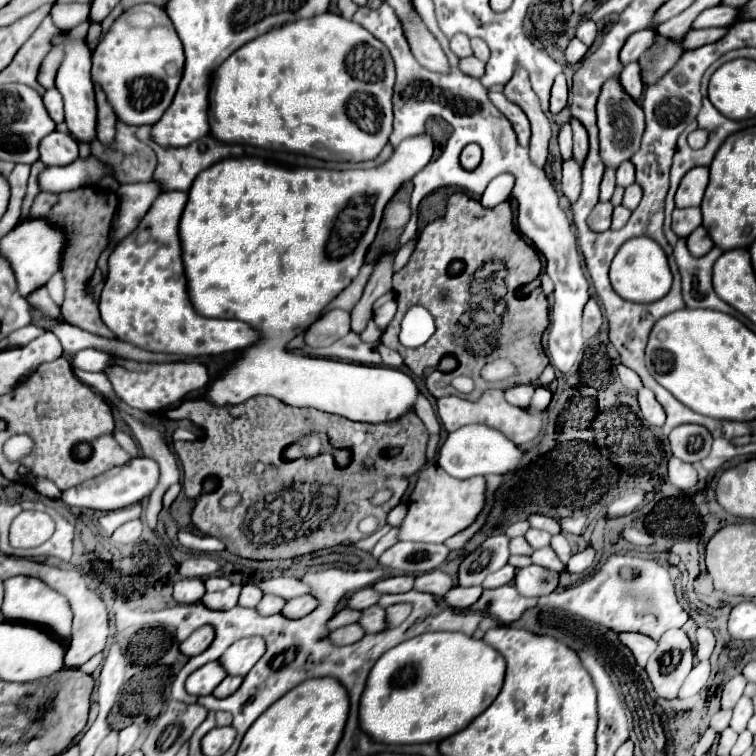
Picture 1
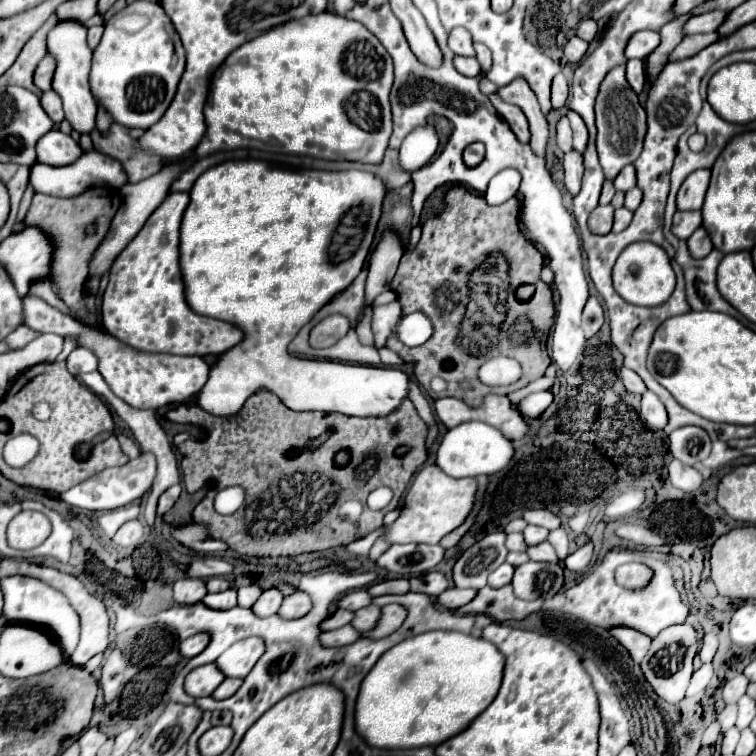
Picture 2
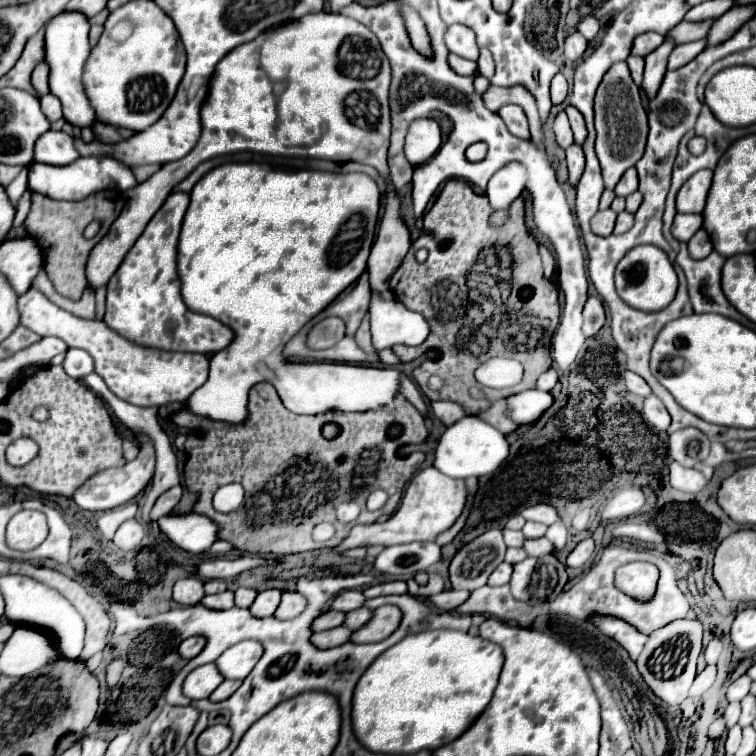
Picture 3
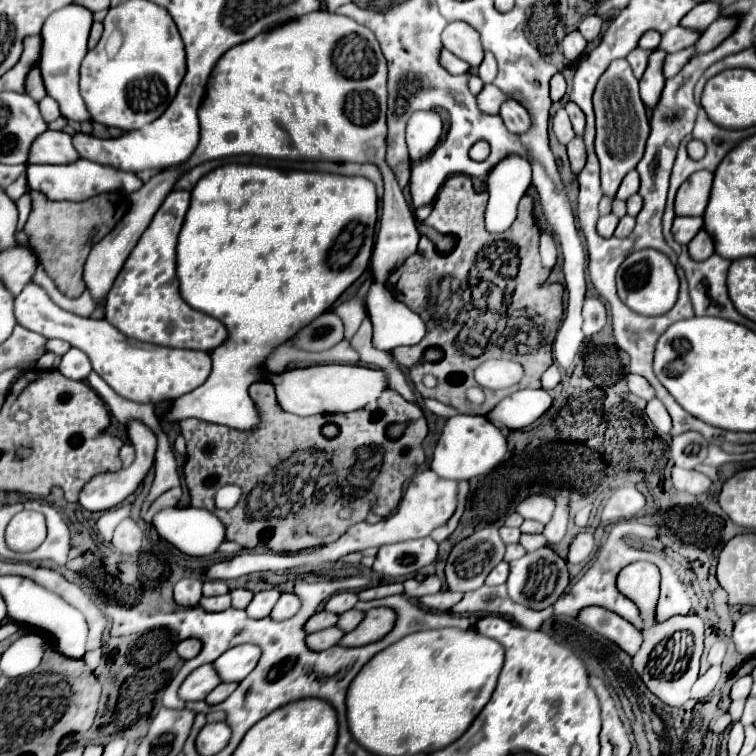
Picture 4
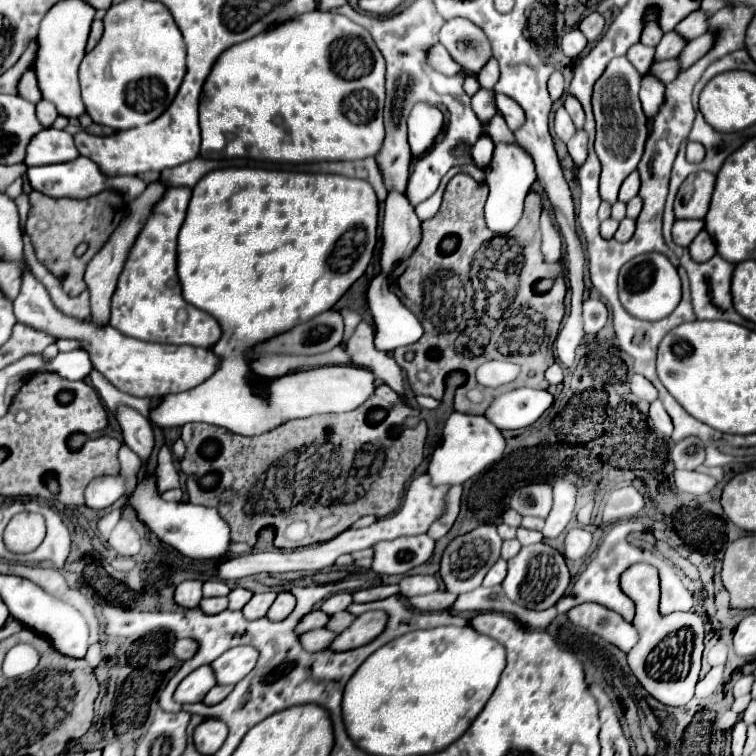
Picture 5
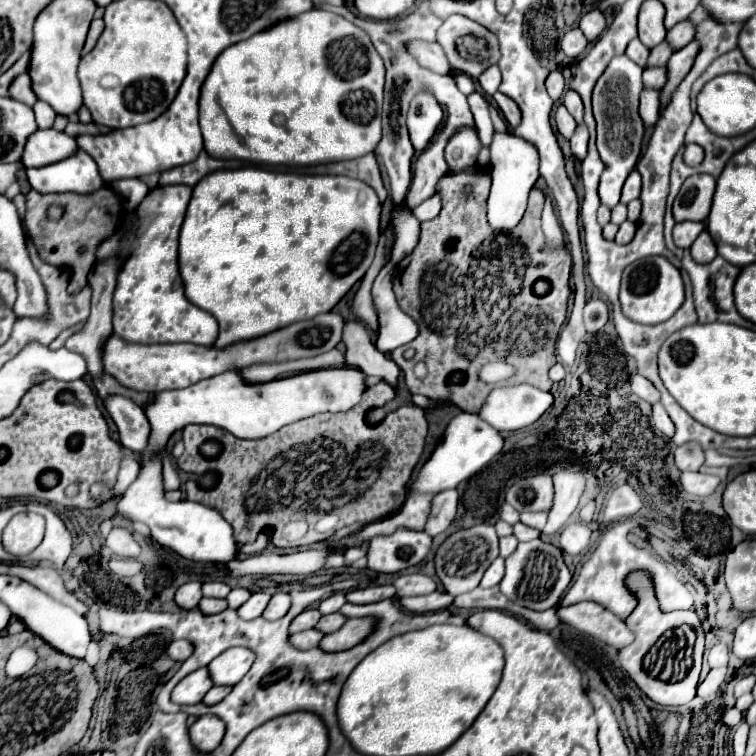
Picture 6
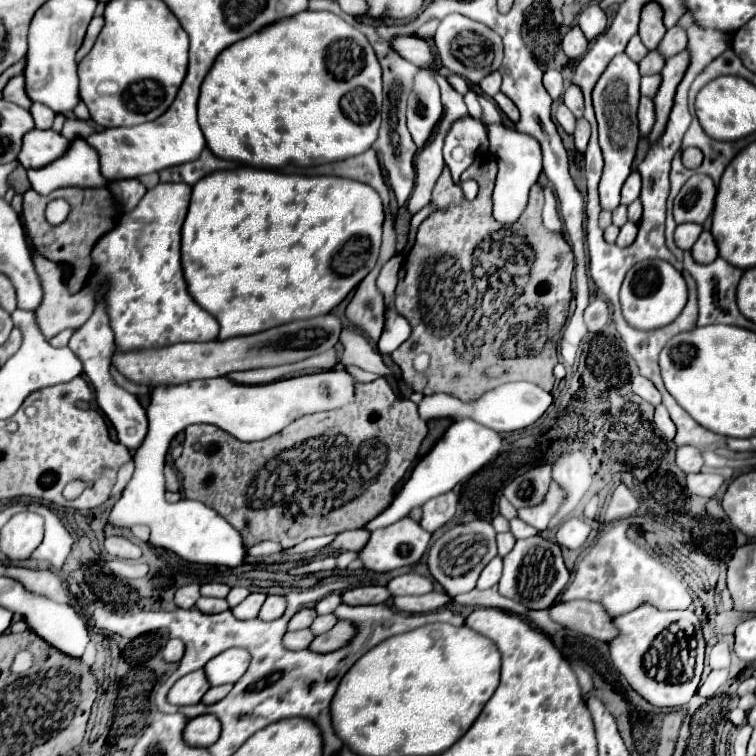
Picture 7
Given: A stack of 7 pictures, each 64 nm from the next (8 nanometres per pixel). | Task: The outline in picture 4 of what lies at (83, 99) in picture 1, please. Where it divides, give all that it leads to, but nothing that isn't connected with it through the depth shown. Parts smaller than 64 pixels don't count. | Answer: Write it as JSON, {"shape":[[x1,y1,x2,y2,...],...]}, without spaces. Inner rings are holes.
{"shape":[[68,4,56,12,52,12,44,26,42,26,42,52,38,60,38,68,42,72,44,88,50,98,54,98,60,106,60,112,68,120,88,120,90,114,84,106,84,100,78,90,78,70,80,64,86,56,86,44,88,44,88,34,92,26,92,12,80,4]]}

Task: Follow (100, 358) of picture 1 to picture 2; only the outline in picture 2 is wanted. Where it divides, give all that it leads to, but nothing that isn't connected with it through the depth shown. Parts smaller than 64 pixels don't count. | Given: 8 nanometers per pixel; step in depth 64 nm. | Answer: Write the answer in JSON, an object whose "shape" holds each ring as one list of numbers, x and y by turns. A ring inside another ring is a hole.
{"shape":[[76,348,70,352,68,360,66,360,68,372,72,376,80,376,84,372,94,372,98,368,96,364,96,356,88,350,88,348]]}

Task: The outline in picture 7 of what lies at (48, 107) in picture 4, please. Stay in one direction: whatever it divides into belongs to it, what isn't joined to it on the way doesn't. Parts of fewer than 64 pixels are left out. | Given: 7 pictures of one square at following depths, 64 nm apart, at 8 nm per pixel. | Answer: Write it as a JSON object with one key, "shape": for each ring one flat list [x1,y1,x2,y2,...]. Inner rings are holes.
{"shape":[[32,104,30,114,32,114,34,124,36,124,38,130,50,130,50,128,52,128,54,112,52,112,48,106,44,106,44,104]]}

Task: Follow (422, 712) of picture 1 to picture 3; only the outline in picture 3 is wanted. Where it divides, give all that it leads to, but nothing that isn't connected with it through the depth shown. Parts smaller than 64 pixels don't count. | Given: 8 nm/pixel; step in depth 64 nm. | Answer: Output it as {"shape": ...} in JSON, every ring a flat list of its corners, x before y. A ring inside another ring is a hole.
{"shape":[[426,630,410,634,386,652,360,676,352,696,352,730,360,744,370,752,382,754,414,754,420,750,436,750,454,742,488,706,504,664,502,648,480,636,460,630]]}

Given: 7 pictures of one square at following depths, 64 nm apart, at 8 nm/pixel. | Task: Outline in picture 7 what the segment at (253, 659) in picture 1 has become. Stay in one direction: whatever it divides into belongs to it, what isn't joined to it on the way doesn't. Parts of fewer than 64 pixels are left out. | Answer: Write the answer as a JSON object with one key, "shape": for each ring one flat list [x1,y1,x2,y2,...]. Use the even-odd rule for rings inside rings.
{"shape":[[230,648,224,650,222,654,214,656,206,666,206,678,210,686,220,686,220,684,234,684,248,668,250,656,246,650,240,648]]}

